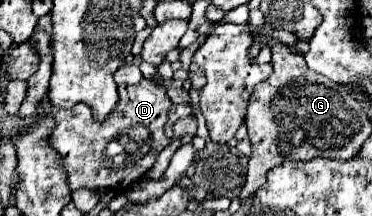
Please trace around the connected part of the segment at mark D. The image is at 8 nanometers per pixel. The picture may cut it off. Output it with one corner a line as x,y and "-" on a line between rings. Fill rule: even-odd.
143,79
137,85
121,85
119,95
121,99
117,107
103,123
93,121
91,111
83,103
73,109
51,109
57,127
49,137
49,145
61,155
63,167
69,175
69,187
73,191
81,187
125,191
153,167
159,151
173,141
163,131
171,99
159,83
-
111,145
113,151
109,149

